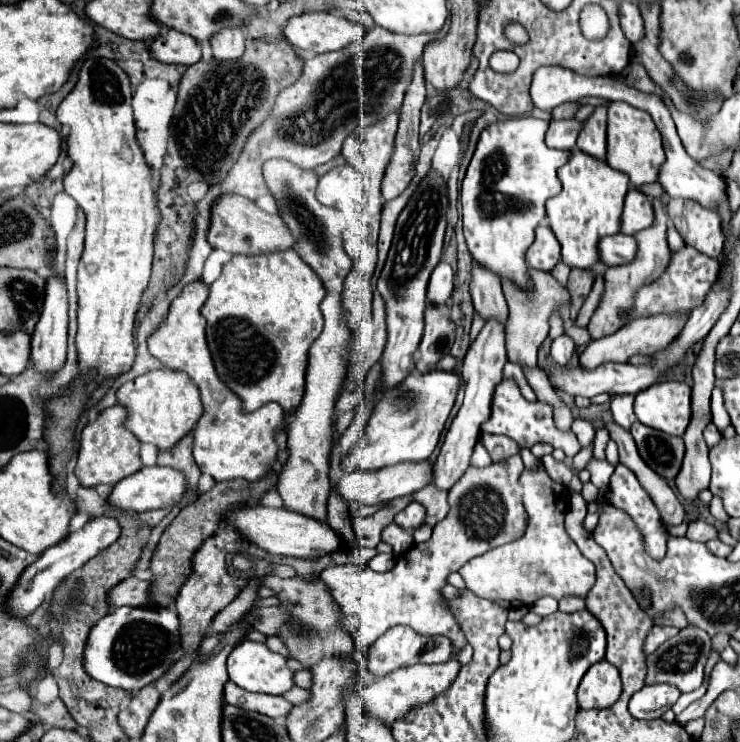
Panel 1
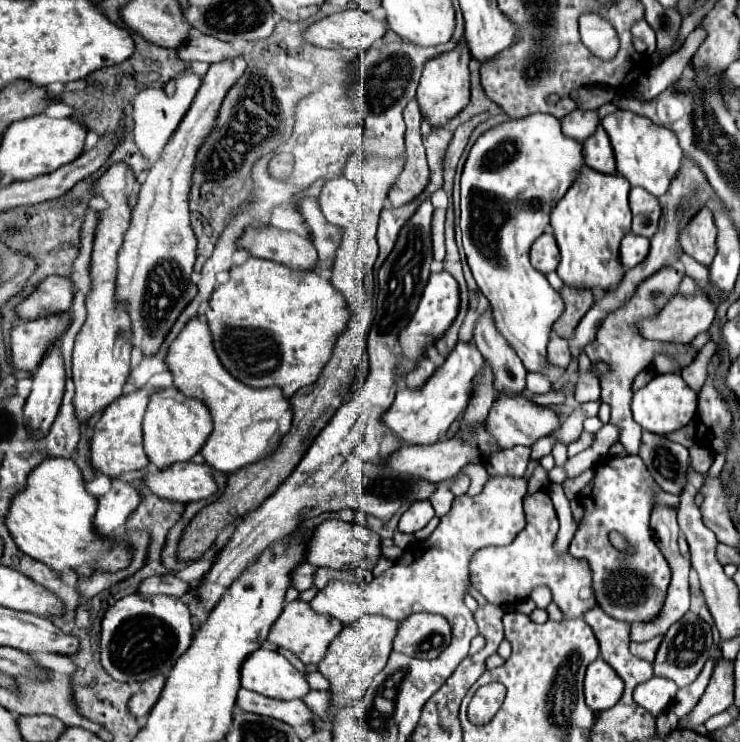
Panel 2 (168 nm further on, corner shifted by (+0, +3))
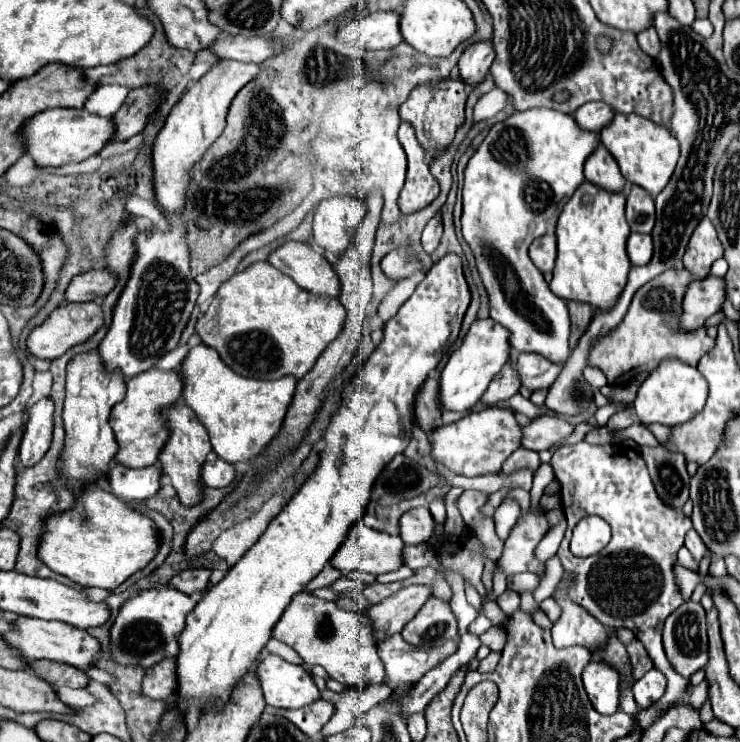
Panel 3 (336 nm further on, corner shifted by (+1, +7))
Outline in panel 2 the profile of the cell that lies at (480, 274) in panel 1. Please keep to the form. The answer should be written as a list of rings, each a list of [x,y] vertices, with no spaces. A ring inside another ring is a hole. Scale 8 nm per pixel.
[[[489,311],[479,319],[473,339],[485,361],[493,367],[495,389],[505,395],[523,393],[527,369],[523,367],[517,353],[509,347],[509,343],[505,343],[505,339],[499,335],[499,331],[495,331]]]

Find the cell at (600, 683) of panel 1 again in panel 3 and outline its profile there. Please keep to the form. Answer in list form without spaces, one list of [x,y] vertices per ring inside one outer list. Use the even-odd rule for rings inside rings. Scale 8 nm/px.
[[[592,659],[582,671],[584,689],[598,713],[612,715],[618,711],[618,685],[620,675],[604,661]]]

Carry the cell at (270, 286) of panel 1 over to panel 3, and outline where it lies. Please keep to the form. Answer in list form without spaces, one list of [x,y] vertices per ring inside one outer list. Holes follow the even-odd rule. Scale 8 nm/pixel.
[[[258,261],[246,267],[240,273],[234,273],[228,281],[224,281],[214,295],[208,311],[198,317],[196,331],[200,339],[214,347],[220,355],[220,359],[236,373],[252,379],[280,379],[286,375],[292,375],[296,379],[302,379],[304,373],[308,373],[320,353],[332,343],[338,333],[342,331],[346,319],[344,305],[340,299],[328,299],[328,295],[312,295],[308,291],[302,291],[288,275],[280,273],[276,267],[272,267],[268,261]]]

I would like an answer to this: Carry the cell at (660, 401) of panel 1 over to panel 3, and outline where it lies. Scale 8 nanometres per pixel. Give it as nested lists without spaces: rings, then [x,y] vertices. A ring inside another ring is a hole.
[[[666,359],[640,385],[634,399],[634,409],[636,409],[638,421],[644,425],[660,423],[666,427],[676,427],[692,419],[698,411],[702,411],[706,403],[706,395],[708,395],[708,383],[698,373],[696,367],[690,367],[680,359]]]

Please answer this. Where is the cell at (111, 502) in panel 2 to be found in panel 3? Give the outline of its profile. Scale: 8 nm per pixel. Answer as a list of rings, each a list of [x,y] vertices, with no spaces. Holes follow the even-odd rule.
[[[116,465],[108,473],[110,489],[122,501],[146,501],[160,489],[160,469],[156,465],[144,469],[128,469]]]

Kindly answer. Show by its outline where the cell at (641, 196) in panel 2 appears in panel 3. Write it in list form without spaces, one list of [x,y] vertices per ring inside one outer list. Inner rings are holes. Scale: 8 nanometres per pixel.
[[[632,185],[626,197],[626,219],[632,231],[650,233],[654,227],[654,197],[642,187]]]

